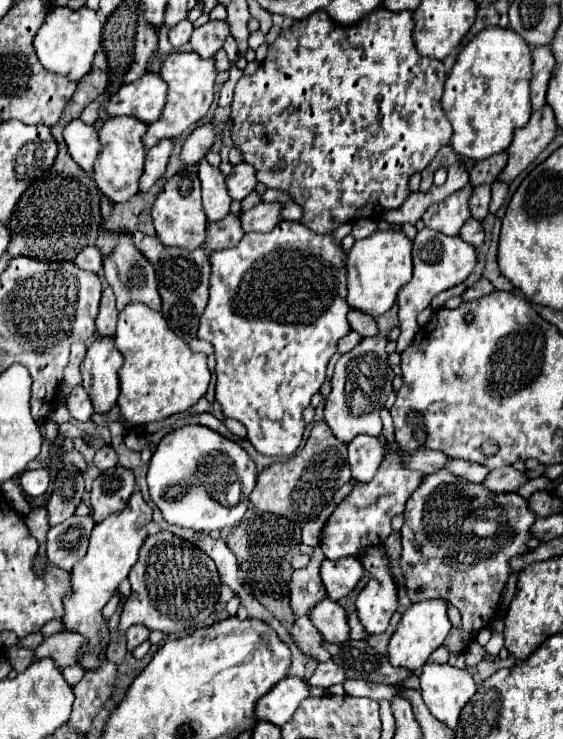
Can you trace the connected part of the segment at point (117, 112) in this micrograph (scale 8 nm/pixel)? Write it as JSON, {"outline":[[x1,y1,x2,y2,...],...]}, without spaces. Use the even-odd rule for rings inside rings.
{"outline":[[147,72,141,80,123,84,107,102,109,116,133,116,141,122,155,122,165,106,167,86,155,72]]}

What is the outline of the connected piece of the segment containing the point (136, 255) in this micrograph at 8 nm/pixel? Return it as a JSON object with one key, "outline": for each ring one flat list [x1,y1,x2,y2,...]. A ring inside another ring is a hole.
{"outline":[[129,234,119,238,119,246,115,248,115,252,109,258,103,260,103,266,105,266,105,280,113,288,115,298,117,298,117,310,123,310,125,304,129,304,129,302,143,302,153,310,161,310,161,298,159,298,159,292,157,292,153,266,135,248]]}

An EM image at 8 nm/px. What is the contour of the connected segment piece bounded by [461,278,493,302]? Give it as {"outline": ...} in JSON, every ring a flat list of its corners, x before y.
{"outline":[[481,278,481,280,477,280,473,286,469,286,469,288,461,294,461,298,463,298,463,302,469,302,469,300,483,298,483,296,487,296,487,294,491,294,491,292,493,292,493,284,491,284,487,278]]}

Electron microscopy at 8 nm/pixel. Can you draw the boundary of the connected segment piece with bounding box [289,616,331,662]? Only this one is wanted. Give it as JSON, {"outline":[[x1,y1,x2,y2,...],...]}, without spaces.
{"outline":[[307,616,297,618,295,624,293,624,293,628,289,630,289,634,291,634,293,642,297,644,297,648,299,648,305,656,315,658,317,662,327,662,327,660,331,658,329,652,321,646,321,642,323,642,321,634,315,630,315,626,309,622]]}

